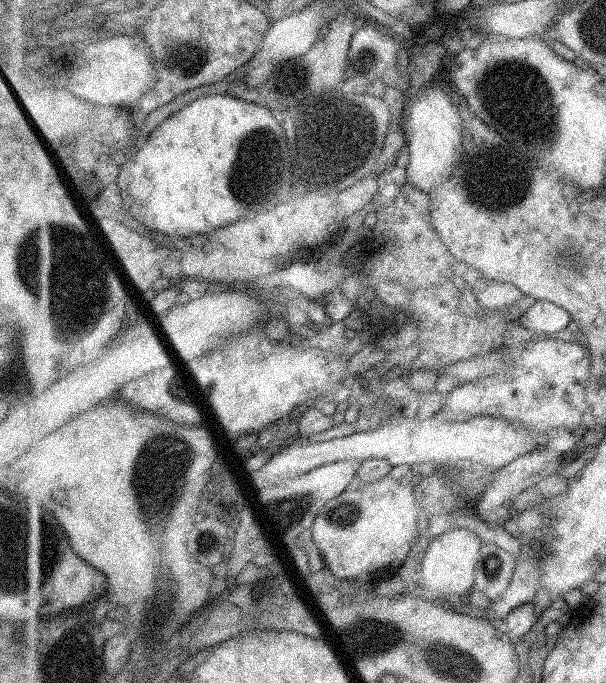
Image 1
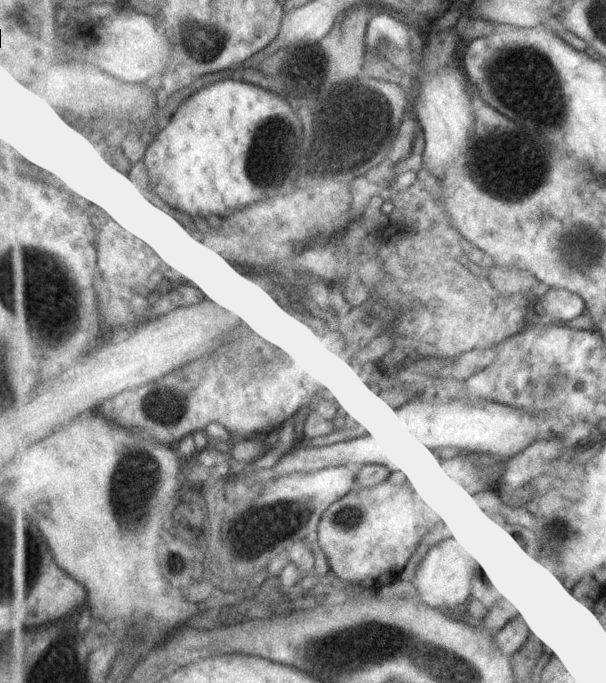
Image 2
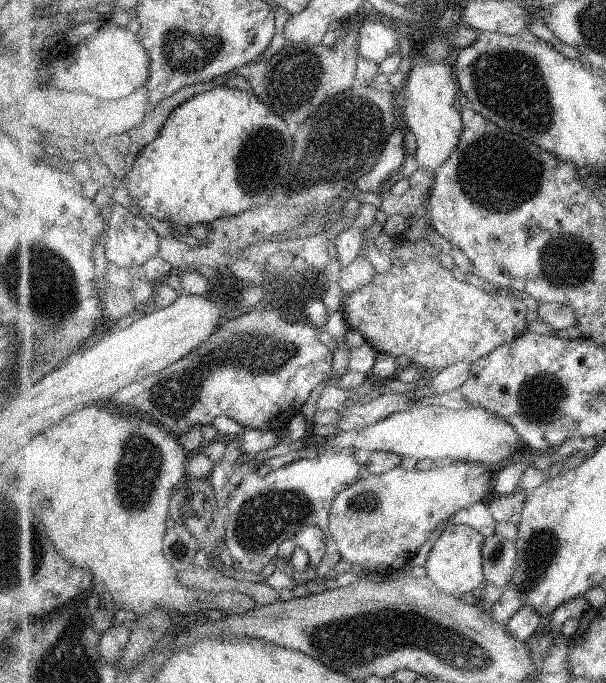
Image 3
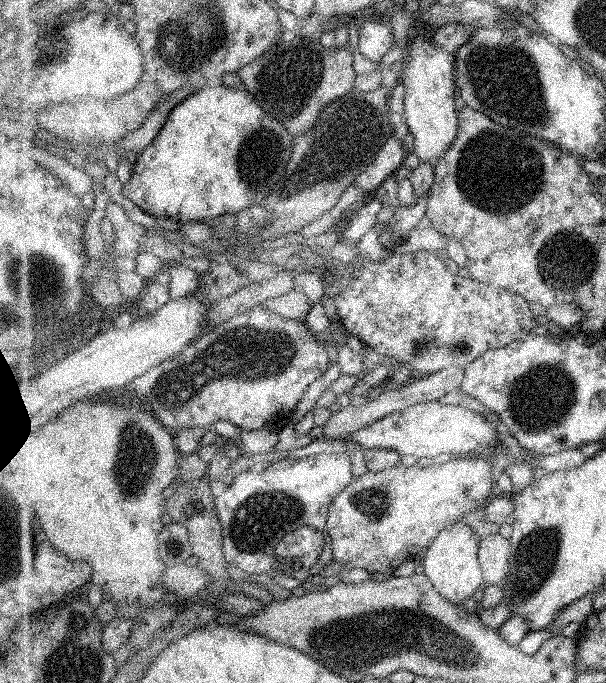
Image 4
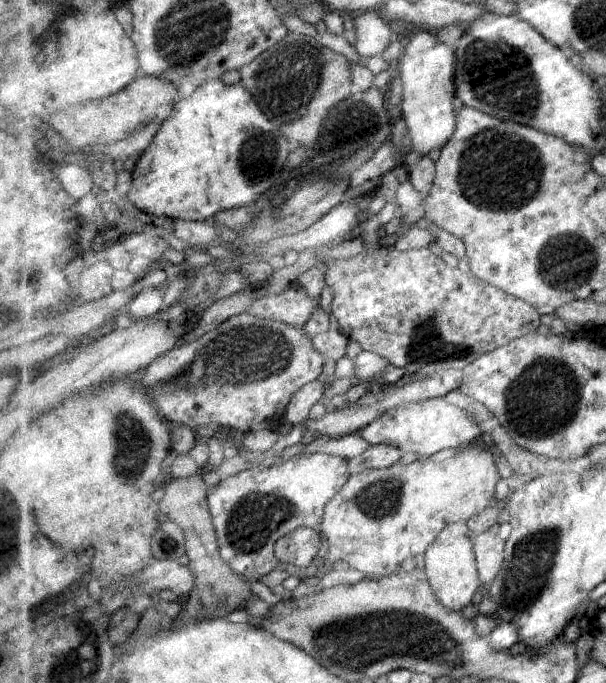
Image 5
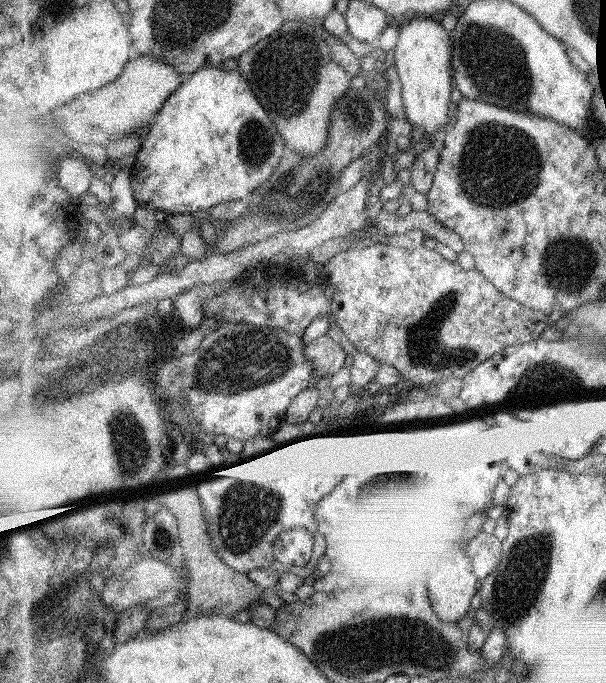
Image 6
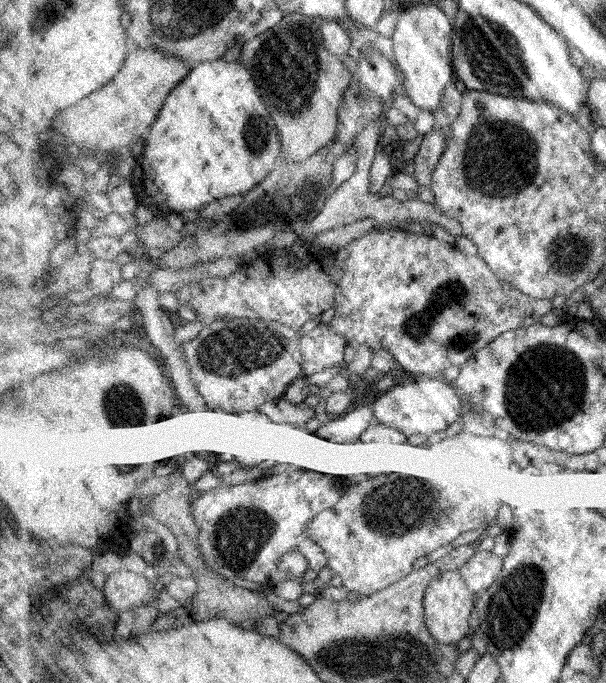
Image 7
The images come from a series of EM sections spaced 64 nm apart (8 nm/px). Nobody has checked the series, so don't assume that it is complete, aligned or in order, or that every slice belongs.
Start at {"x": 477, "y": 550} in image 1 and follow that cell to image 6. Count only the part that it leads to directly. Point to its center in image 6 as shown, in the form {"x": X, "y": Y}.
{"x": 453, "y": 584}

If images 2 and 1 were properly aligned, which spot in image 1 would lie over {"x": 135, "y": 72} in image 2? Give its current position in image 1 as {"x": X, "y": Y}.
{"x": 110, "y": 94}

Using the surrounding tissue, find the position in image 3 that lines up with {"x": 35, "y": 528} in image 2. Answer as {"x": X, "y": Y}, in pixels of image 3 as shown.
{"x": 40, "y": 522}

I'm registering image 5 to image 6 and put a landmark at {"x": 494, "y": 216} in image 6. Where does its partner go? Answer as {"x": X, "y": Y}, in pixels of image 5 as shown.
{"x": 494, "y": 217}

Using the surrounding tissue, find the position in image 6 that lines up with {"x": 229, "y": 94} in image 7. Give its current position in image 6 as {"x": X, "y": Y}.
{"x": 227, "y": 99}

